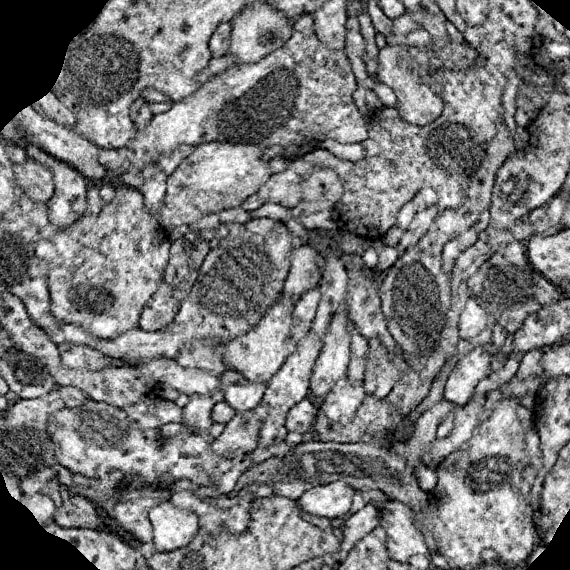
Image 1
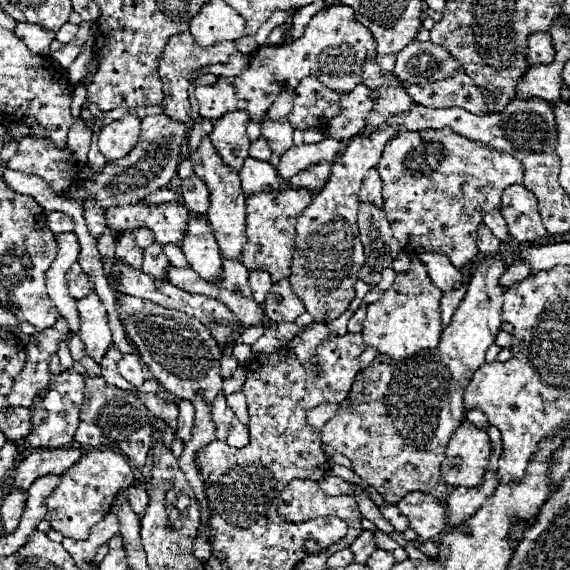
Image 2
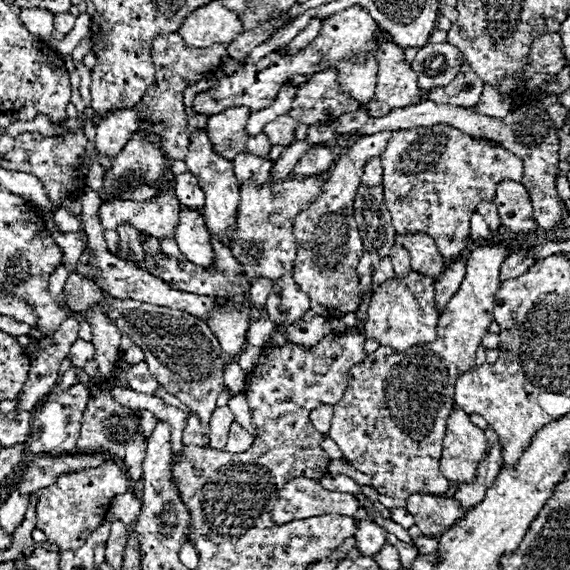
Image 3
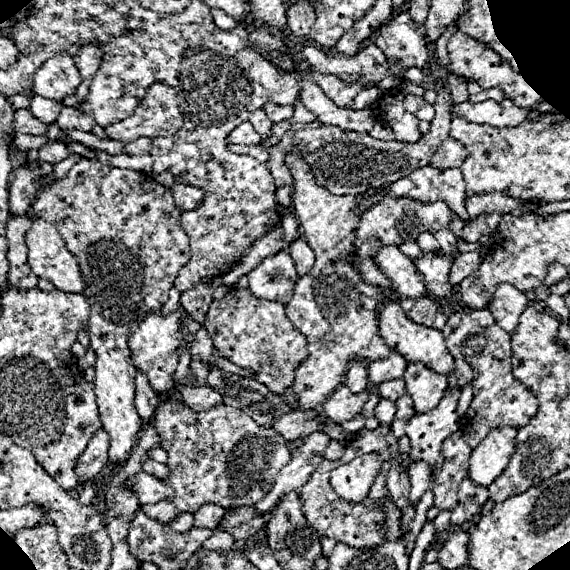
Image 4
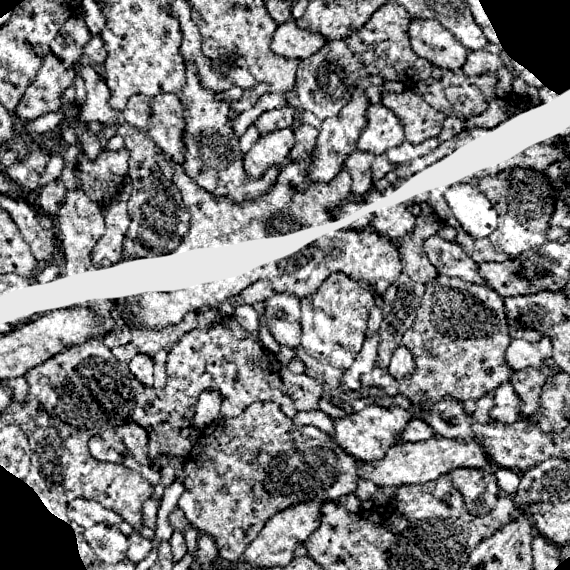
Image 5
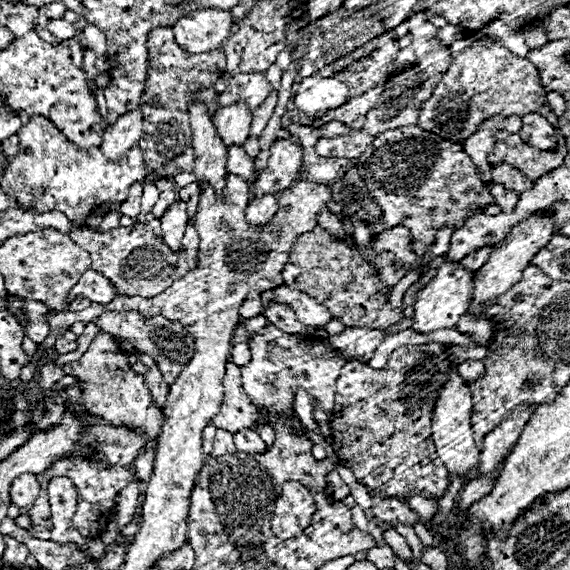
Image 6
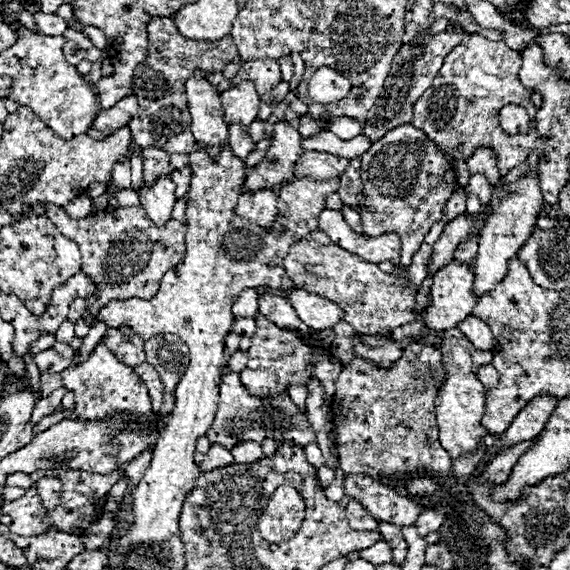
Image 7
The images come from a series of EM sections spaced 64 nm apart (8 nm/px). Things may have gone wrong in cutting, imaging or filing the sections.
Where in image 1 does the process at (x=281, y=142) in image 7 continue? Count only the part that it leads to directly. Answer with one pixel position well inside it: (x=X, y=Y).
(x=204, y=354)

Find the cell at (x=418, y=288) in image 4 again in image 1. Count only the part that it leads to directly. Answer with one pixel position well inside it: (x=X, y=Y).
(x=330, y=365)

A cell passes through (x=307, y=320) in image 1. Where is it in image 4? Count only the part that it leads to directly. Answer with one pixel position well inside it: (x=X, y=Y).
(x=303, y=258)

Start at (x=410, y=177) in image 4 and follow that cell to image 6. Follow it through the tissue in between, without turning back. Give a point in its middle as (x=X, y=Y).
(x=92, y=286)

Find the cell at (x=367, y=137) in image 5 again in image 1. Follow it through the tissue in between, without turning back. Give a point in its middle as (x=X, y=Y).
(x=242, y=429)

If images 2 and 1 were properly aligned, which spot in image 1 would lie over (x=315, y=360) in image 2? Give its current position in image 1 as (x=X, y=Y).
(x=318, y=195)

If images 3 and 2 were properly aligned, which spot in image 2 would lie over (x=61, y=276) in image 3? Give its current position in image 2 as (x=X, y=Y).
(x=59, y=271)

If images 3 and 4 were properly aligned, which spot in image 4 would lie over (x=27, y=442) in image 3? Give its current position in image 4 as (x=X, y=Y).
(x=413, y=13)

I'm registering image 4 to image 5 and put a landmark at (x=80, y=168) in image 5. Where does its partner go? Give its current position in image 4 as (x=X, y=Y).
(x=403, y=89)

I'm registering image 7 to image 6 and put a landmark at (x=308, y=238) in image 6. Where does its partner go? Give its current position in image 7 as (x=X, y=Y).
(x=311, y=236)

